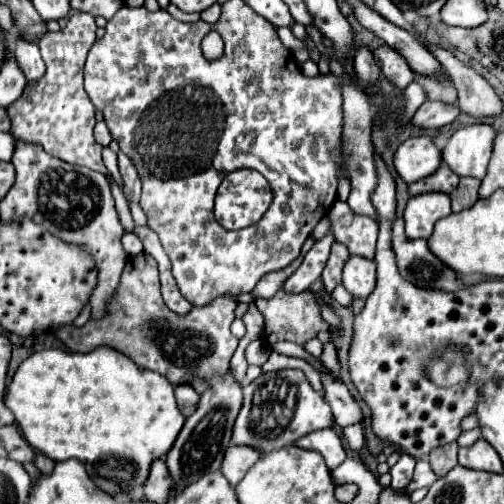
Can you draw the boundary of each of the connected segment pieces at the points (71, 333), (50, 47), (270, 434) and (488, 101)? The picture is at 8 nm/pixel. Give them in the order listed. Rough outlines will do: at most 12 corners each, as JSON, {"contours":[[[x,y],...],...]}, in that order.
{"contours":[[[127,256],[103,318],[53,332],[71,352],[111,346],[171,384],[225,372],[237,300],[183,316],[157,262]],[[95,18],[37,44],[47,72],[7,108],[13,136],[107,176],[83,64]],[[301,370],[245,386],[233,444],[263,454],[331,428]],[[429,46],[473,118],[501,114],[501,98],[483,76],[449,50]]]}

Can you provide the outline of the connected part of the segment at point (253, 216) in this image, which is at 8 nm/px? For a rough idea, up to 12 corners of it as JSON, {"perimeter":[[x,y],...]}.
{"perimeter":[[257,170],[225,176],[215,218],[225,230],[257,224],[271,188]]}

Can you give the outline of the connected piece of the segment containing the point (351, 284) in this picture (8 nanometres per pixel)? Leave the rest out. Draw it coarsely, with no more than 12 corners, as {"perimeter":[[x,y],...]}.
{"perimeter":[[351,256],[343,286],[355,298],[375,288],[375,262]]}

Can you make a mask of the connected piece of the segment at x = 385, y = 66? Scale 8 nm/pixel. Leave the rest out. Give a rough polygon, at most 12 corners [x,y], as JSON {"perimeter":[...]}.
{"perimeter":[[389,46],[375,50],[381,72],[399,88],[413,82],[407,60]]}

